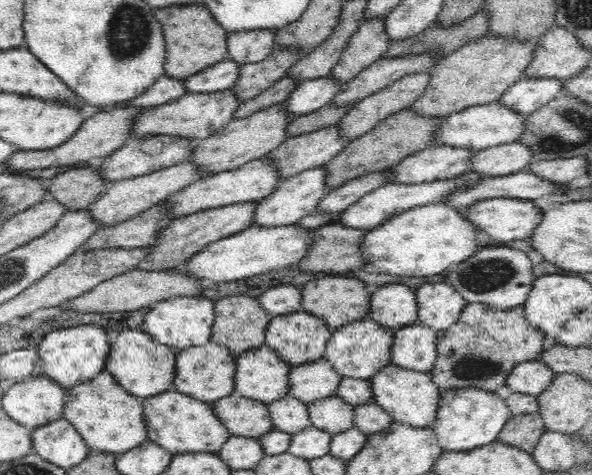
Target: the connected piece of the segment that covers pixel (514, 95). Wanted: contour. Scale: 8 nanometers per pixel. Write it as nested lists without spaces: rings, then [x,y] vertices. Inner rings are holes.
[[[521,78],[509,86],[500,101],[522,115],[526,122],[529,114],[561,96],[564,93],[564,84],[558,78]]]

